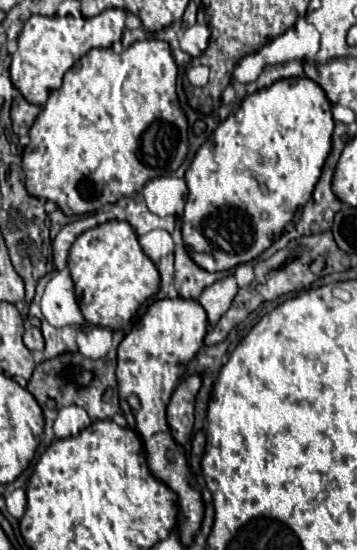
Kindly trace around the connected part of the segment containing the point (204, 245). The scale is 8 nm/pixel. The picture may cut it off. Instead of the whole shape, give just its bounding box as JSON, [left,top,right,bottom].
[182,76,334,272]

